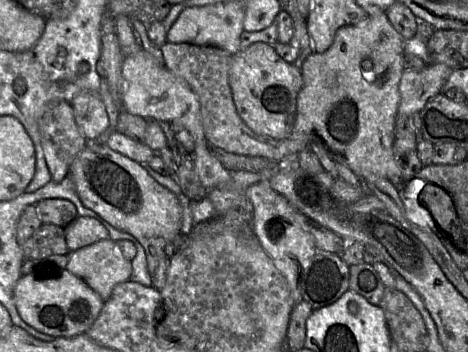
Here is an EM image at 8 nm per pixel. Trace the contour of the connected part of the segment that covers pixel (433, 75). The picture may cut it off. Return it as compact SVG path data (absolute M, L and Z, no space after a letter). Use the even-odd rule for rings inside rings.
M427 63L420 70L404 70L399 82L398 114L420 113L428 100L441 93L452 72L443 63Z

